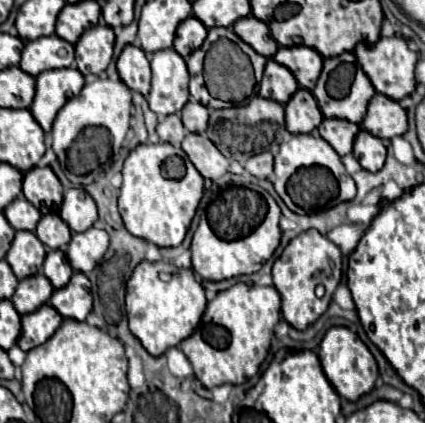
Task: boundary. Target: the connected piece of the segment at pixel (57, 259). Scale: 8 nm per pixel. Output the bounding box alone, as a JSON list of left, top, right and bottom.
[43,250,73,288]

